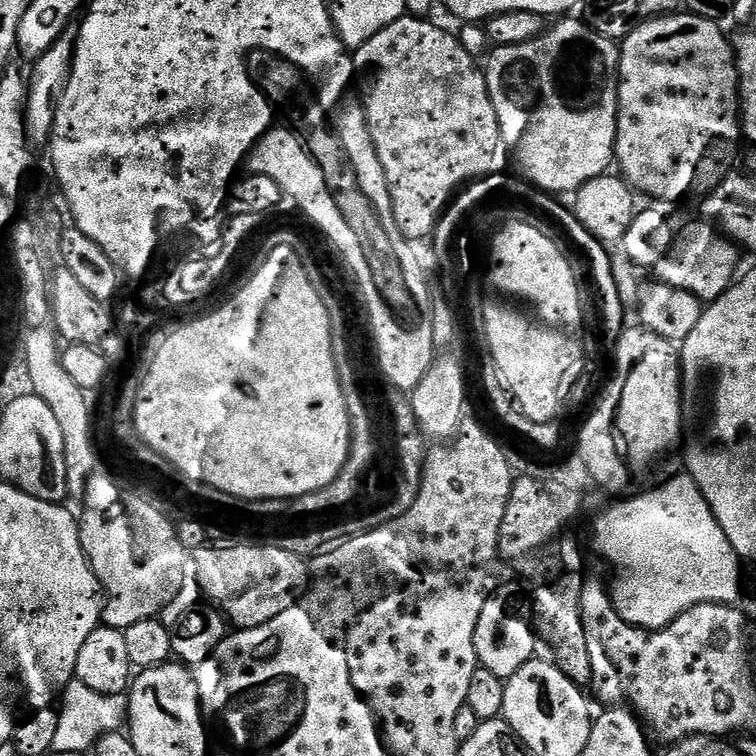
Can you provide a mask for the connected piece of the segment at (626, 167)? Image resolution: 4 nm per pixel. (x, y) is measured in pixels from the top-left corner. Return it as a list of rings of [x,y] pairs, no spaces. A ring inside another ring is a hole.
[[[681,10],[675,14],[669,14],[666,16],[657,16],[651,20],[645,20],[636,28],[633,28],[632,33],[629,36],[624,37],[622,43],[619,45],[620,50],[620,85],[618,86],[618,110],[616,111],[616,151],[614,153],[615,163],[618,165],[620,163],[620,169],[618,169],[619,175],[623,177],[629,188],[635,190],[637,193],[645,192],[648,196],[653,196],[656,200],[680,200],[692,187],[695,186],[699,180],[704,180],[708,176],[708,171],[711,170],[712,164],[708,160],[712,160],[715,156],[724,156],[732,147],[736,144],[736,139],[739,141],[742,136],[742,124],[738,119],[740,116],[740,75],[736,72],[736,58],[732,50],[732,46],[729,37],[726,35],[724,37],[724,32],[719,28],[717,21],[715,19],[709,18],[707,16],[695,16],[693,12],[687,10]]]

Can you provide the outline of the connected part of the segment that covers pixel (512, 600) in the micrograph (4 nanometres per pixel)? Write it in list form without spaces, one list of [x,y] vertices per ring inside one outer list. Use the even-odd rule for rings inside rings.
[[[507,584],[497,588],[486,602],[486,606],[482,606],[482,614],[478,618],[474,634],[474,650],[479,667],[502,678],[513,676],[534,656],[534,649],[528,645],[528,640],[534,633],[529,613],[526,611],[526,596],[524,600],[523,594],[514,585]]]

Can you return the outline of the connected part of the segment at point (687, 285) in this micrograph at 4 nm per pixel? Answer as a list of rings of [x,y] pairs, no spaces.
[[[688,224],[675,233],[672,244],[654,267],[655,279],[661,284],[669,284],[678,290],[696,296],[702,302],[711,302],[727,292],[737,279],[737,245],[726,236],[721,236],[711,224]]]

